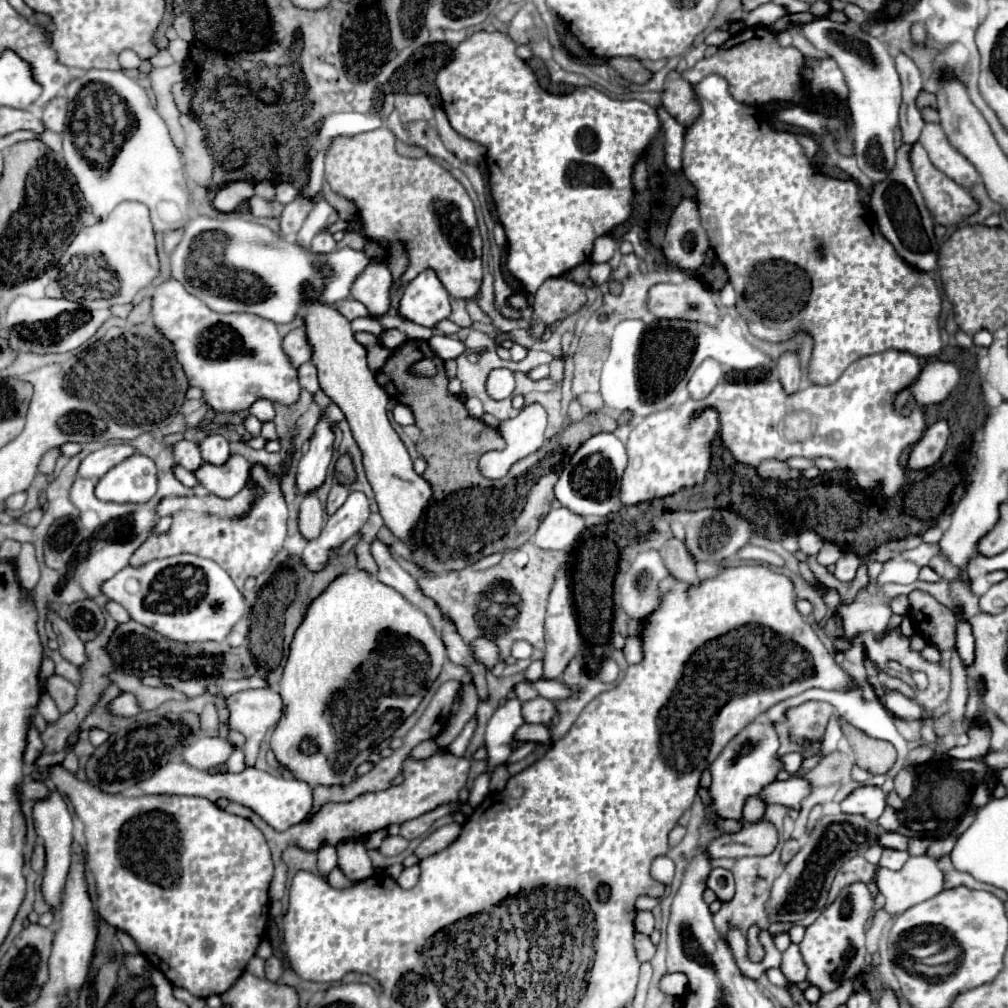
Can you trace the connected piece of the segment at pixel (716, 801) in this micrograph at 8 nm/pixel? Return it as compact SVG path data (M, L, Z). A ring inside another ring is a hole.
M758 719L758 721L752 721L750 725L746 725L726 747L724 751L716 757L716 761L710 765L710 773L712 773L712 787L710 787L710 795L712 795L712 805L706 807L706 813L708 817L728 817L728 819L740 819L742 817L742 805L744 805L744 799L748 795L758 795L760 789L772 781L776 781L776 773L782 769L780 761L778 761L778 751L780 743L778 743L778 737L776 737L776 731L772 727L772 723L768 719Z

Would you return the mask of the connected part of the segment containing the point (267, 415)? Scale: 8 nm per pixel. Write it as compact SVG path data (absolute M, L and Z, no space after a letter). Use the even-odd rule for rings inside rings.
M256 399L256 403L252 403L248 413L254 415L262 423L264 421L272 421L274 419L274 405L268 403L268 399Z

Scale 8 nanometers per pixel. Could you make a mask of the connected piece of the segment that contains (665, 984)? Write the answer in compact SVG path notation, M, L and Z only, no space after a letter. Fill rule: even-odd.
M668 973L662 977L660 981L660 989L666 993L666 995L672 995L672 997L680 997L686 993L688 989L688 977L684 973Z

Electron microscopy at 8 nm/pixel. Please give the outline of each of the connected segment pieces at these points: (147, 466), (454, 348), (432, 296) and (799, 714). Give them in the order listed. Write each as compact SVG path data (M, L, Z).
M130 455L100 477L94 493L102 501L144 503L156 493L156 465L146 455Z
M446 335L432 337L428 342L435 355L440 355L444 361L458 359L458 355L462 353L462 343L458 339L446 337Z
M422 271L406 285L398 313L402 319L424 327L436 327L436 323L448 319L450 295L434 271Z
M806 701L790 707L784 715L790 725L790 741L810 751L812 745L824 737L828 719L834 715L834 707L824 701Z

